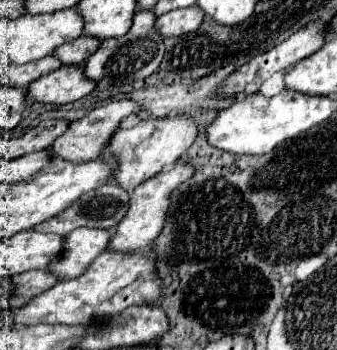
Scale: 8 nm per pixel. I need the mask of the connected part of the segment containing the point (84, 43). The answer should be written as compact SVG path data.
M86 35L60 45L52 55L62 63L62 65L80 65L84 63L100 45L98 39L88 39Z

